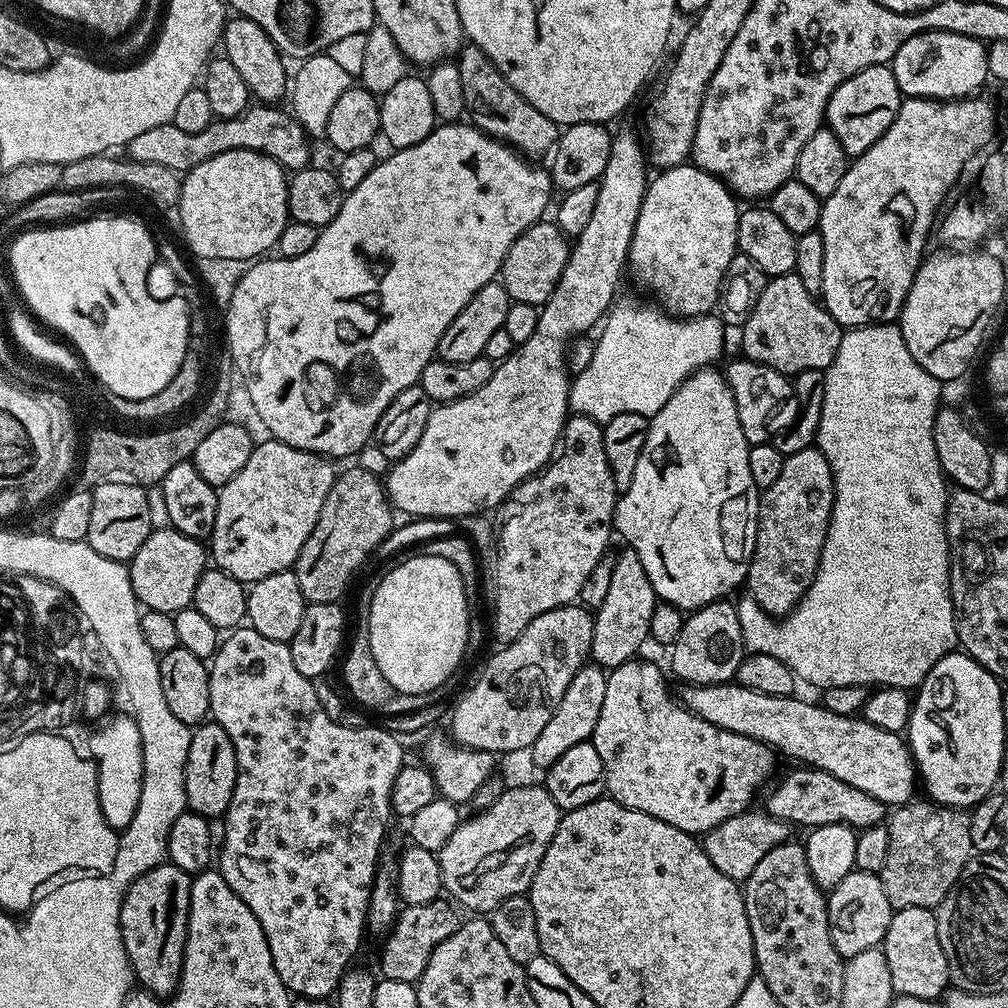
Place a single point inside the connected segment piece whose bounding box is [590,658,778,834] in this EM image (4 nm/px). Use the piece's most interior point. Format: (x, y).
(658, 757)

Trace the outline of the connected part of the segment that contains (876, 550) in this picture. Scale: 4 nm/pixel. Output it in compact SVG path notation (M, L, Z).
M895 323L863 324L860 328L849 328L840 337L838 354L830 362L824 372L826 398L822 398L822 418L818 422L818 434L815 447L830 462L830 470L834 478L836 493L832 507L832 521L828 523L828 537L822 546L820 565L812 585L808 587L804 597L796 603L795 608L787 616L777 619L773 628L760 628L762 613L759 608L736 604L738 623L742 625L744 647L748 652L770 654L770 658L778 658L778 662L786 662L795 674L797 681L813 684L816 690L828 687L854 686L867 684L869 686L883 686L885 688L903 688L915 690L930 674L934 662L938 662L947 652L957 647L956 619L954 606L950 598L950 574L952 573L952 557L948 555L948 539L944 529L944 515L946 514L946 498L950 487L944 471L940 468L938 454L934 450L934 422L936 414L942 407L940 401L941 381L936 380L918 362L914 362L914 354L906 350L906 338L902 338L899 327Z

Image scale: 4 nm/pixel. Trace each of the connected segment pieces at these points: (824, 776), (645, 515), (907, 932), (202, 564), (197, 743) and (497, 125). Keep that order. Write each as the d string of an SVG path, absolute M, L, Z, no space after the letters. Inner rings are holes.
M793 768L796 769L786 773L776 785L773 783L767 789L769 792L766 810L774 818L787 820L793 826L805 824L805 829L808 830L827 824L847 824L849 828L863 830L885 819L886 805L878 802L874 794L865 794L864 791L858 790L858 786L846 786L846 782L834 778L834 774L817 768Z
M709 366L693 372L687 376L678 386L676 393L658 410L655 416L651 417L648 433L646 434L646 446L642 446L642 458L638 458L638 467L634 469L634 479L630 486L622 493L619 493L616 502L616 514L614 517L614 528L625 541L627 547L638 554L638 562L642 562L646 570L646 578L654 586L657 597L663 603L673 604L681 610L695 610L706 606L715 600L725 599L736 587L743 585L748 579L748 567L754 554L756 545L756 515L760 513L760 492L754 486L754 478L750 478L750 454L749 442L746 434L742 434L742 422L738 422L738 406L734 406L734 394L730 390L728 381L725 380L723 371Z
M898 908L892 913L892 921L884 935L882 945L886 962L890 966L890 982L893 993L910 998L940 1000L950 987L948 963L938 942L936 914L930 908Z
M170 526L153 530L128 564L130 582L134 586L137 600L147 610L162 610L173 614L189 607L198 586L198 578L202 578L209 560L209 553L201 541Z
M205 722L195 729L190 738L190 750L186 754L186 766L184 767L184 793L188 799L187 807L197 812L199 816L209 818L223 817L230 806L230 798L234 794L234 782L236 781L236 751L234 742L230 742L230 734L222 730L214 722Z
M468 42L460 49L458 74L462 74L462 90L466 94L466 106L468 107L466 116L475 128L481 128L485 134L493 136L495 140L503 140L504 143L528 158L544 155L547 157L555 149L561 129L550 118L546 118L546 114L541 114L534 106L530 106L530 102L526 102L526 98L522 98L522 94L518 94L518 90L514 90L510 82L506 82L502 70L498 70L498 66L490 62L488 55L478 45Z

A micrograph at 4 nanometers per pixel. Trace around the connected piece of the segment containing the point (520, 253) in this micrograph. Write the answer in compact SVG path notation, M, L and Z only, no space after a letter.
M541 218L536 224L531 224L514 242L514 246L510 246L504 265L500 267L498 280L508 292L509 301L537 306L545 304L550 294L554 294L558 278L562 278L562 270L566 270L569 251L569 237L551 219Z

